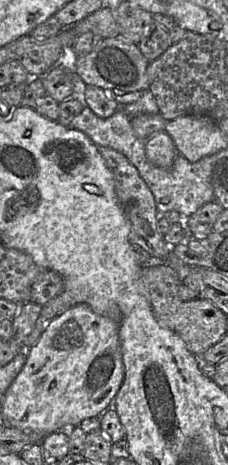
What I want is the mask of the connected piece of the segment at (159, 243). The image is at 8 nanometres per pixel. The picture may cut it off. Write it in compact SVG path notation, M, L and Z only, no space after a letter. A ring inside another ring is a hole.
M108 147L97 148L113 174L119 205L130 222L130 243L135 248L143 249L150 256L166 259L171 253L171 246L174 245L167 244L163 239L164 235L157 230L157 208L150 189L140 177L137 169L122 153Z

